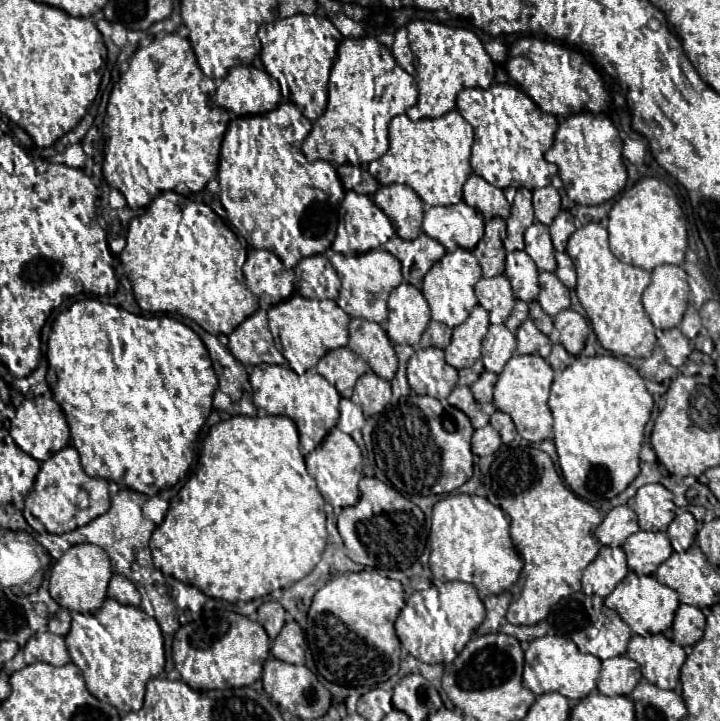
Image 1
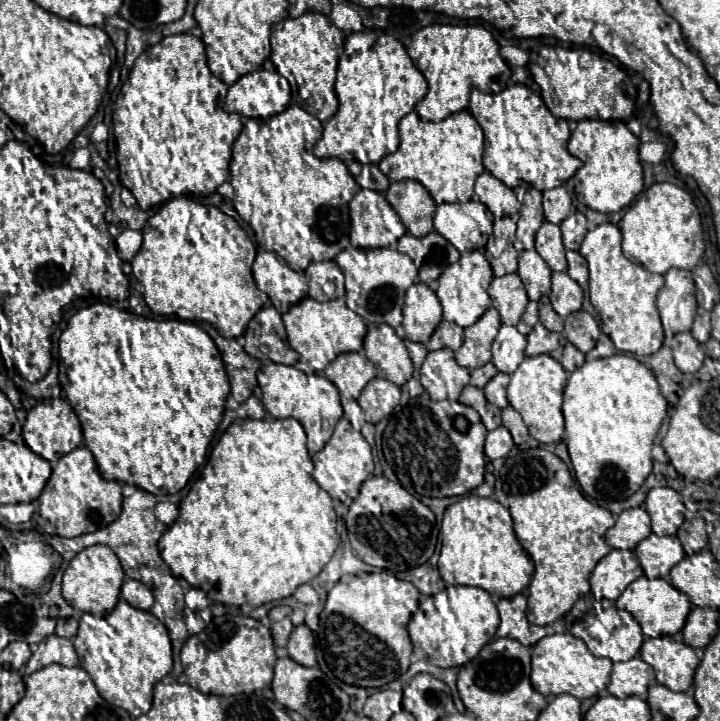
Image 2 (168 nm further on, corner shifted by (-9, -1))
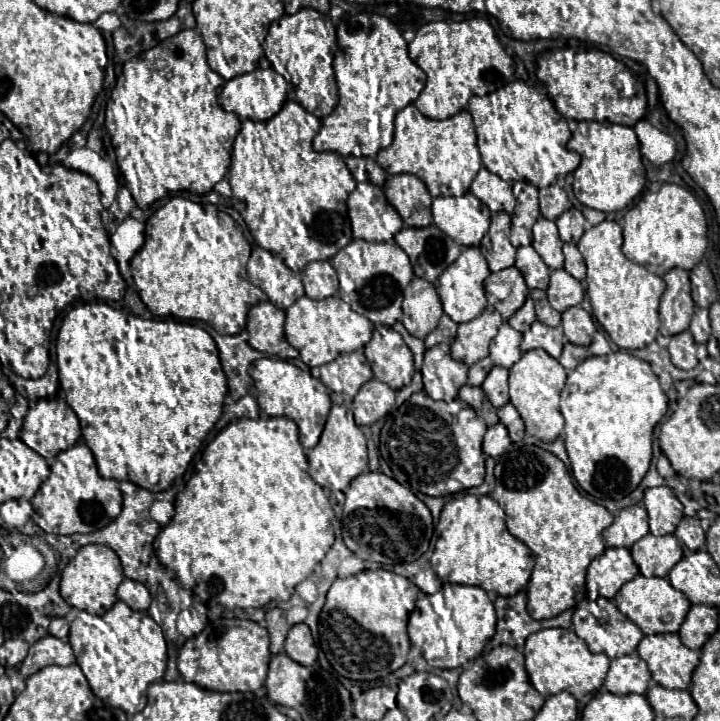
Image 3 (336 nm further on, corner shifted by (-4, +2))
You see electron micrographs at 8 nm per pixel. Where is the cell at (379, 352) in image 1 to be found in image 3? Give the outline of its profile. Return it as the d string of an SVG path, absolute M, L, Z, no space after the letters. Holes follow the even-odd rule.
M376 324L370 342L364 346L374 378L398 390L412 380L414 358L402 336L390 326Z

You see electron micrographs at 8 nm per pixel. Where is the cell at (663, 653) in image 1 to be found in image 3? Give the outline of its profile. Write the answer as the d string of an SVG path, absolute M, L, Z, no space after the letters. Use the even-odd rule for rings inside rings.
M678 634L644 636L636 652L648 664L654 682L676 690L688 690L692 672L700 662L700 652L686 648Z

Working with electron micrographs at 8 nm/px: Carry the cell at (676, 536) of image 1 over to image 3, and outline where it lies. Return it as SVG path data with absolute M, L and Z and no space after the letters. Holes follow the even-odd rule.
M684 516L676 528L676 538L690 550L698 550L704 546L704 530L700 526L700 518Z

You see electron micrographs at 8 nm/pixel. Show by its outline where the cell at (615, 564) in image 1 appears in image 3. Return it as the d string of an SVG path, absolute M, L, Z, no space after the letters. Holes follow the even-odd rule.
M606 548L606 552L594 558L586 574L586 597L595 601L598 596L614 598L616 592L638 574L628 548Z

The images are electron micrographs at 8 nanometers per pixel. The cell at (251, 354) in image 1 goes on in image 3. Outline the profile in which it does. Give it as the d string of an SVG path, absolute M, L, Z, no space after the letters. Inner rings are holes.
M260 302L248 312L248 344L264 354L272 354L284 360L298 358L298 350L284 340L284 310L270 302Z

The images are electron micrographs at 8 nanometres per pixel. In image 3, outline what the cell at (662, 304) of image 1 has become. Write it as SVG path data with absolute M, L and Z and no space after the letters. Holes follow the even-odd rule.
M672 268L662 278L666 282L666 290L660 298L659 331L663 336L673 336L688 330L690 326L694 310L694 302L690 296L690 280L688 272L682 268Z

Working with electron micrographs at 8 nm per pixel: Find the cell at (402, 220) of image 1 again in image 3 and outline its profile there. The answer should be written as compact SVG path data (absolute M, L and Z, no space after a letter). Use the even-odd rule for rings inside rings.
M412 174L388 176L384 184L384 194L388 202L398 210L408 228L422 228L432 222L430 214L430 194L422 180Z

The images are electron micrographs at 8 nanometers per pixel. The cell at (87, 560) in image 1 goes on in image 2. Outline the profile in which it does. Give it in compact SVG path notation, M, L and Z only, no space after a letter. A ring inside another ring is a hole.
M93 545L77 553L69 567L65 569L63 597L73 609L81 609L91 615L109 615L119 601L123 577L125 573L117 555L107 545Z

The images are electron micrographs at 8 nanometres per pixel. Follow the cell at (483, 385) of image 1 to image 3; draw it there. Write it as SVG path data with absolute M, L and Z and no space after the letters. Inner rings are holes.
M494 366L486 376L482 390L494 408L504 406L508 402L508 370Z

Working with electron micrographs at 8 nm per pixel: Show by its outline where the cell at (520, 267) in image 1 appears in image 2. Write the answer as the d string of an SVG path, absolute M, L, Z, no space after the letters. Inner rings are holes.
M521 251L517 275L523 279L531 301L539 301L551 291L551 269L537 251Z

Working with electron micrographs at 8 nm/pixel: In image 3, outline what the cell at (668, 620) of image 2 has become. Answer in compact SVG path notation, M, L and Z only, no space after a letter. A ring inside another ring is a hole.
M638 574L630 582L626 582L620 592L614 596L614 604L618 610L628 616L644 634L664 634L664 632L678 632L680 624L690 610L690 602L684 598L682 592L674 590L666 578L646 578Z

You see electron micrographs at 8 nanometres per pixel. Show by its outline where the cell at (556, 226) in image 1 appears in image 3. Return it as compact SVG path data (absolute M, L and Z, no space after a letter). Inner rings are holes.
M570 208L570 210L566 210L562 216L558 216L556 226L558 226L558 230L560 230L562 242L572 242L572 244L576 244L576 242L582 238L582 232L584 232L584 216L582 216L580 210Z

